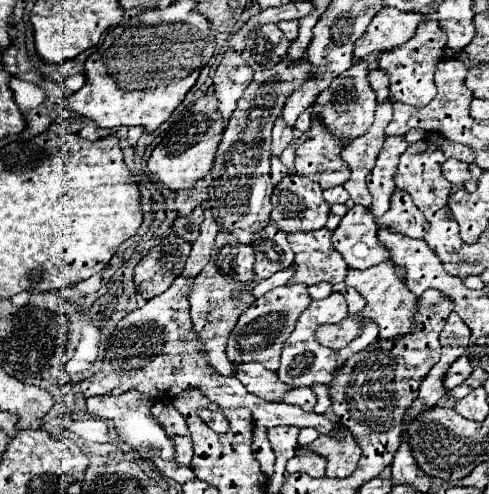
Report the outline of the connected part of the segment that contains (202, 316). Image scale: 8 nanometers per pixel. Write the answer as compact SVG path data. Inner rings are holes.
M220 231L216 235L214 247L212 247L210 263L200 271L200 275L192 283L190 315L192 315L194 331L198 331L198 337L202 339L204 351L208 355L208 359L210 359L210 365L220 375L232 375L232 363L226 357L226 341L228 341L228 335L234 329L238 317L256 301L250 295L248 287L242 291L240 299L232 297L232 289L234 289L234 285L238 281L248 283L248 285L254 281L252 263L254 263L254 249L252 247L242 247L240 241L232 233Z

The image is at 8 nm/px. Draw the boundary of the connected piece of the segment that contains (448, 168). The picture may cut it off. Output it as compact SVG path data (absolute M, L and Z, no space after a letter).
M446 159L446 163L442 165L442 173L450 183L464 183L464 181L472 179L468 165L458 159Z

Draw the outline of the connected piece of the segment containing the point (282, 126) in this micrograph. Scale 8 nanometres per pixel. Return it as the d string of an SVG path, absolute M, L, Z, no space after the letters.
M278 117L274 121L274 129L272 129L272 153L282 155L282 151L292 143L292 139L294 139L292 127L288 127L282 117Z

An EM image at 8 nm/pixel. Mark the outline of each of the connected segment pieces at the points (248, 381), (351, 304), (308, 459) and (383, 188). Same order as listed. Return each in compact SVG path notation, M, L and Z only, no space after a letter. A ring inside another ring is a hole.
M242 363L238 365L238 379L246 385L246 389L266 401L280 401L290 387L282 385L274 371L268 371L262 363Z
M346 287L344 289L344 297L346 297L346 303L348 303L348 311L350 313L358 313L366 305L366 301L362 299L362 295L354 287Z
M318 455L292 457L288 461L288 465L286 465L286 471L288 473L306 473L310 477L324 477L324 469L326 469L326 463Z
M386 137L384 141L384 147L378 155L378 161L376 161L376 167L368 173L366 181L368 181L368 189L374 197L372 201L372 215L378 217L378 215L384 215L390 207L390 195L392 191L396 189L394 185L394 175L396 175L396 167L398 167L398 159L402 155L402 151L408 147L406 139L404 137Z

